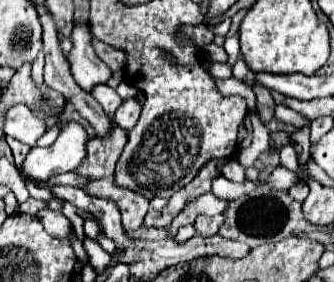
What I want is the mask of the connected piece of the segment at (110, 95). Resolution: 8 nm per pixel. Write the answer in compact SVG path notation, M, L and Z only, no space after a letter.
M96 85L92 89L92 95L102 105L102 109L106 109L106 115L110 115L110 119L114 119L114 113L116 113L118 105L122 103L122 99L116 93L116 89L112 89L108 85Z

